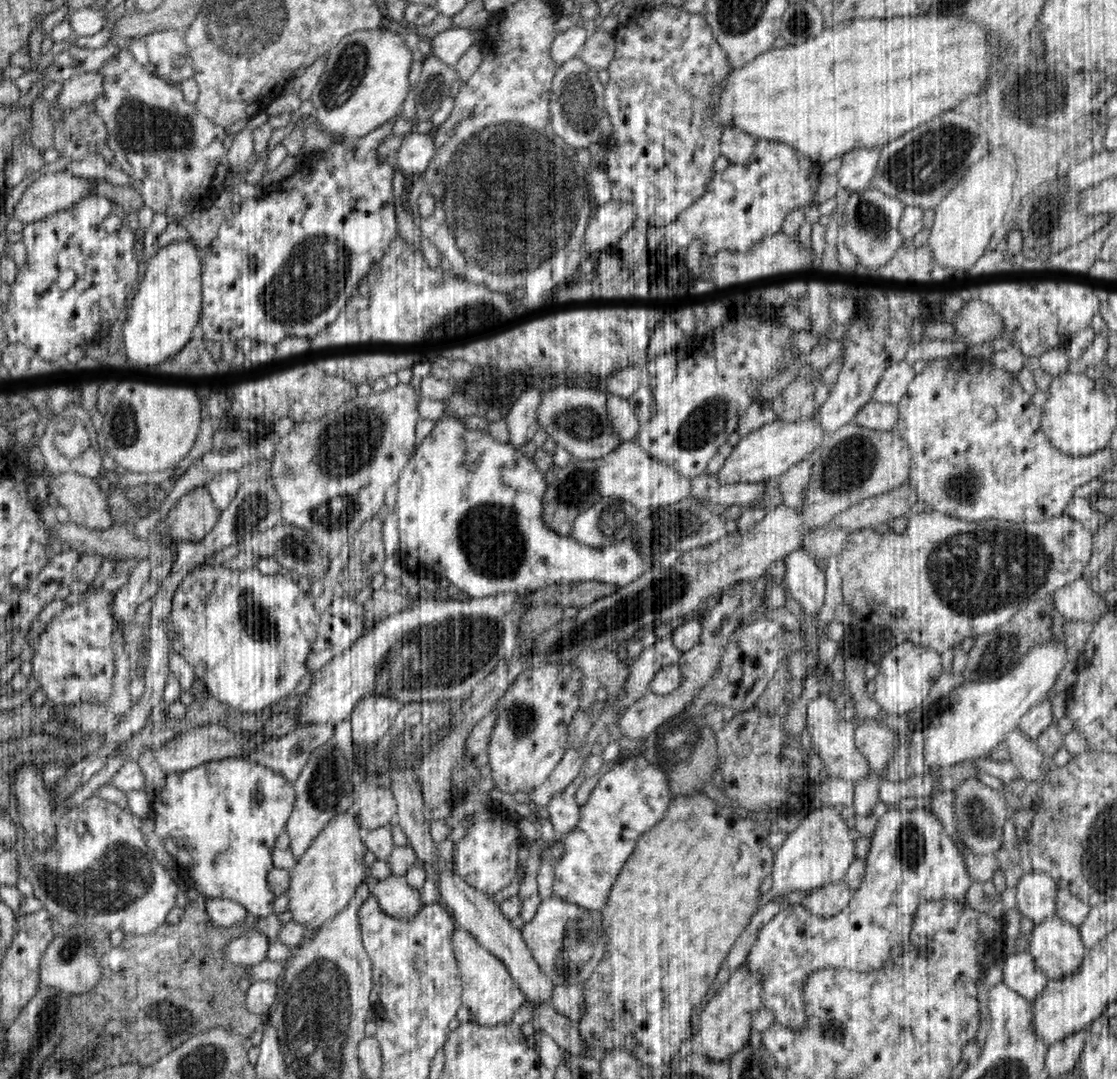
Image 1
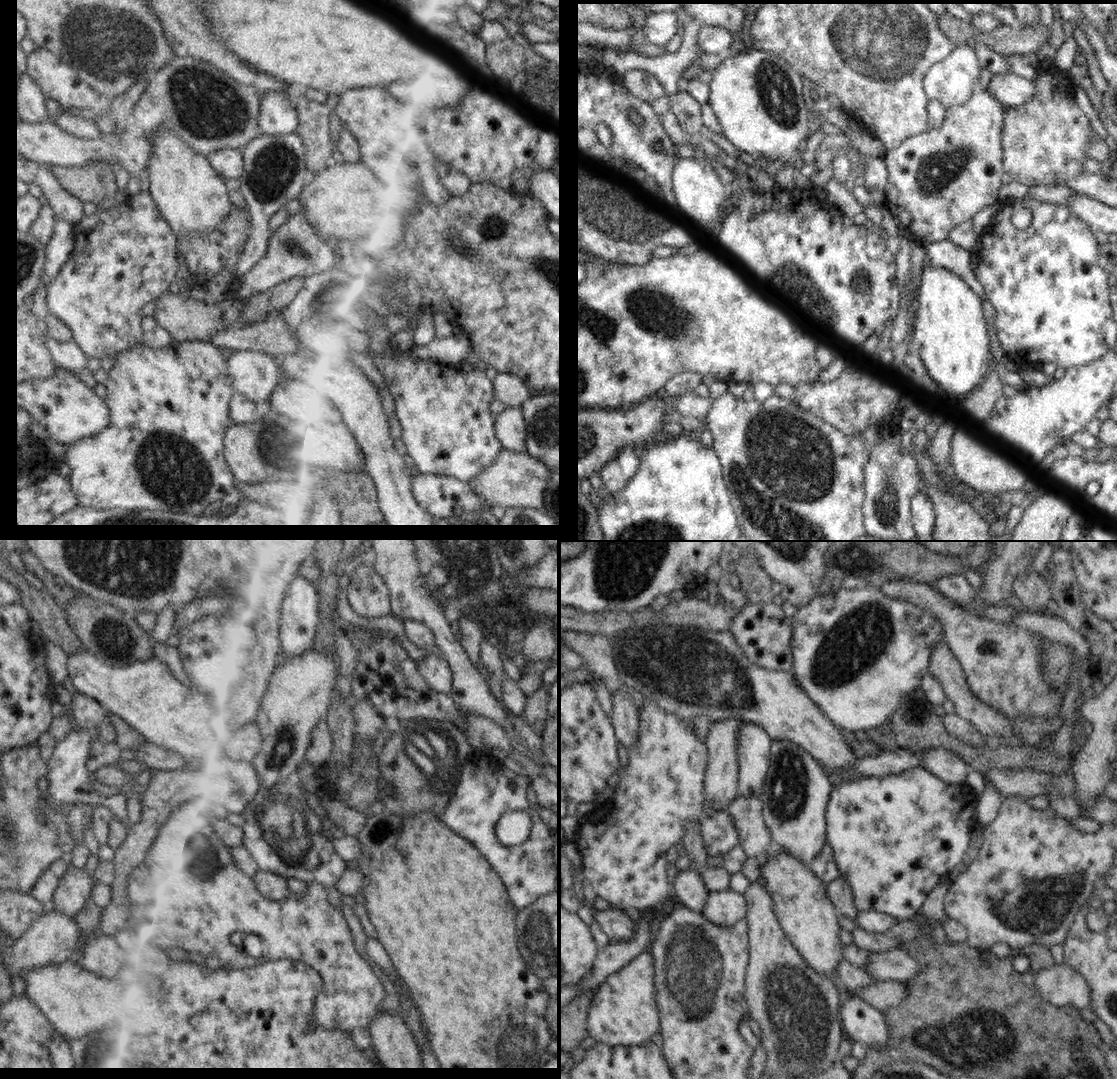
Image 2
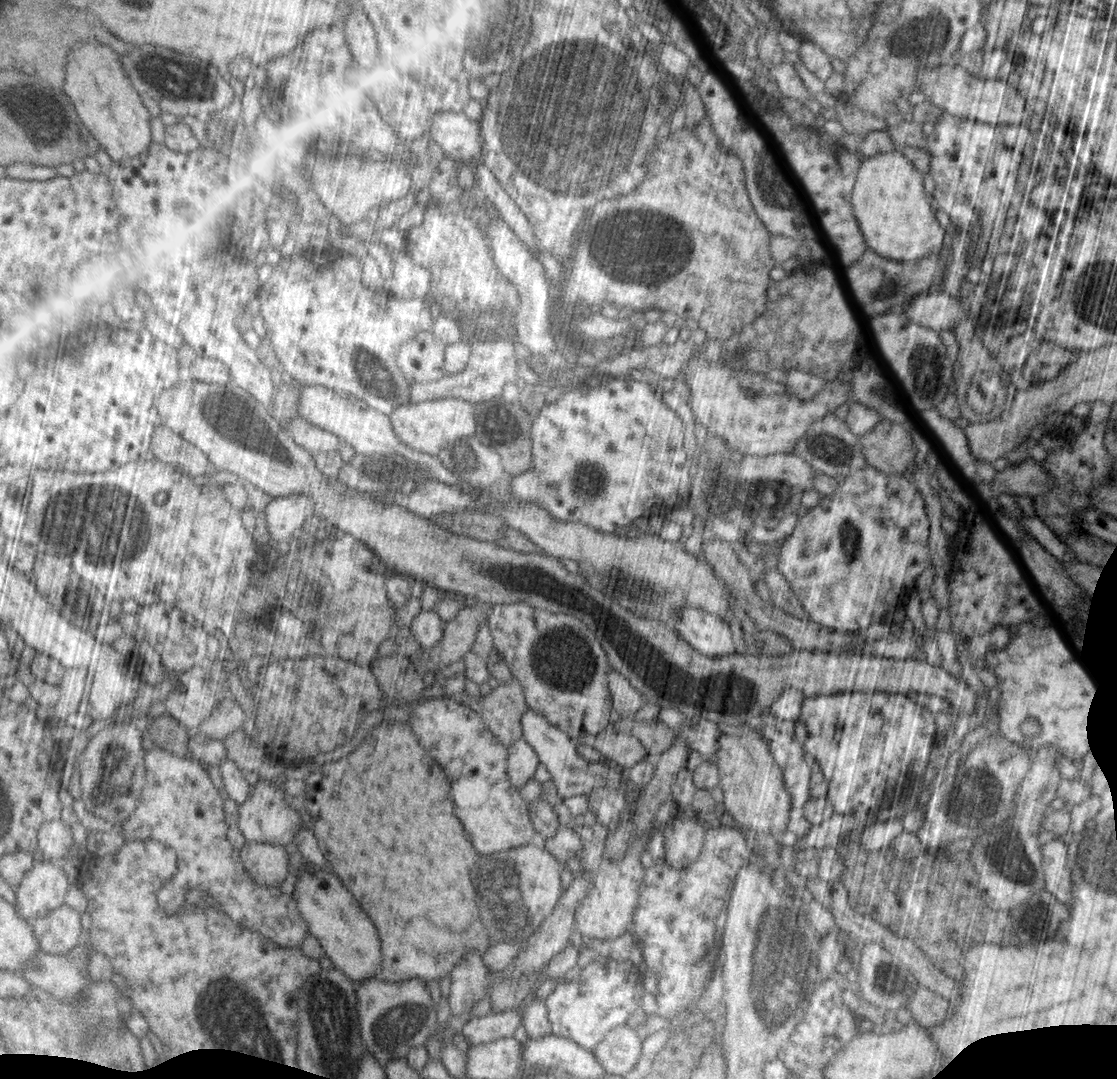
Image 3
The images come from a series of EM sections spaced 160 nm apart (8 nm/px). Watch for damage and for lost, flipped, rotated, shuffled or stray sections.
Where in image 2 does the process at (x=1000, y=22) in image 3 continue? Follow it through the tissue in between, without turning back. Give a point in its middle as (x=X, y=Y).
(x=1012, y=90)

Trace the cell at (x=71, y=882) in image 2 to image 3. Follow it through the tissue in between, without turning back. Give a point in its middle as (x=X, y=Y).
(x=54, y=839)

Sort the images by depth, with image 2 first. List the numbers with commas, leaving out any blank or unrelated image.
2, 1, 3

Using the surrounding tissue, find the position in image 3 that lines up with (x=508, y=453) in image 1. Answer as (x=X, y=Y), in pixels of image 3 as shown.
(x=568, y=401)

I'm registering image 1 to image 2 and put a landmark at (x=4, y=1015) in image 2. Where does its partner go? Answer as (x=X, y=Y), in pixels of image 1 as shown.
(x=1114, y=1036)

